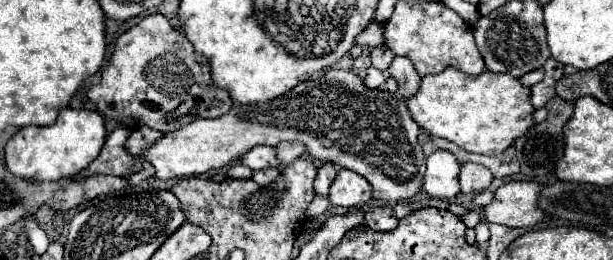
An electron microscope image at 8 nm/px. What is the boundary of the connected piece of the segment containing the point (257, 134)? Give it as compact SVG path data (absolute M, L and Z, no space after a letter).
M331 68L319 78L303 80L297 84L293 90L287 94L255 104L255 106L243 106L243 104L233 104L233 108L223 114L217 120L195 120L193 124L165 134L165 138L157 140L145 154L145 160L151 162L157 170L157 178L169 180L169 178L191 178L195 174L203 174L209 170L219 170L237 156L245 154L253 146L265 144L265 146L277 146L279 142L299 142L307 148L307 154L321 162L321 164L337 164L341 168L353 170L361 174L363 178L369 180L373 188L373 198L377 200L409 200L413 198L423 184L423 174L425 174L425 158L421 152L421 146L417 142L419 136L419 126L413 122L407 104L397 98L395 94L387 90L371 90L365 86L363 78L355 70L339 70Z

